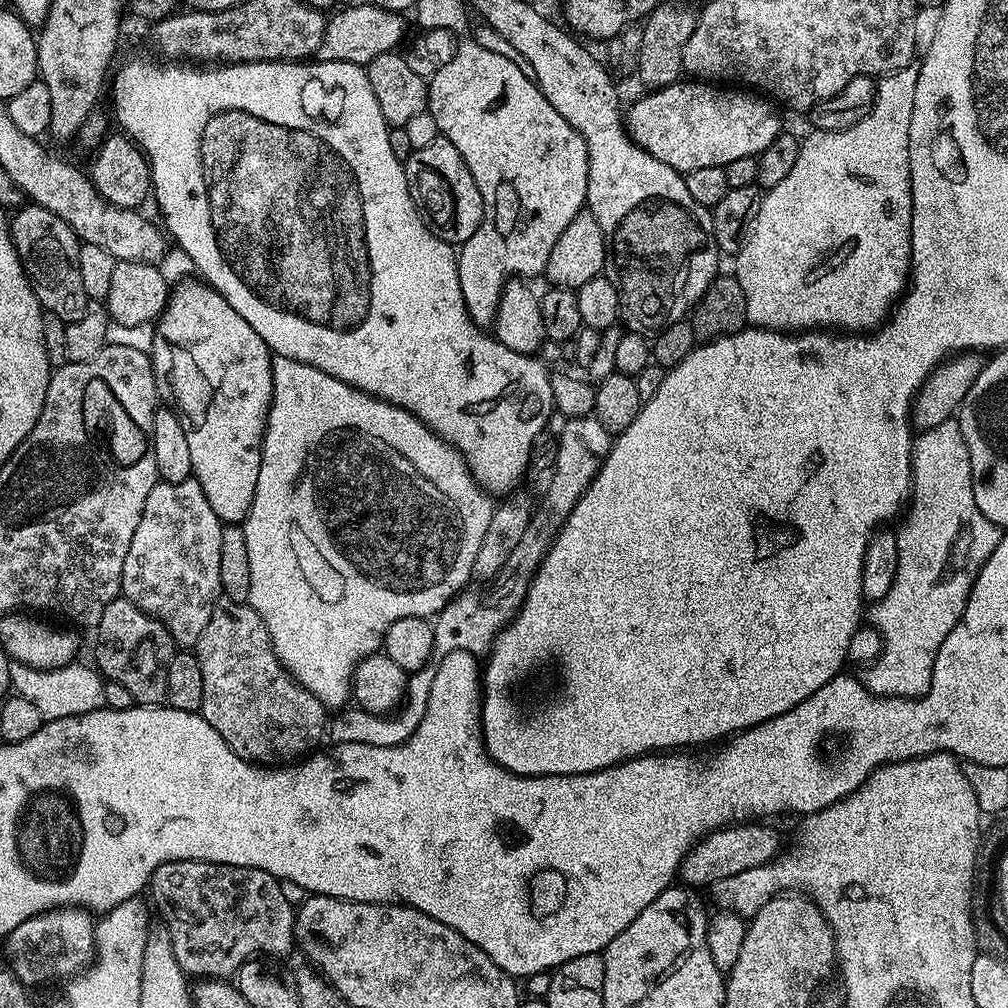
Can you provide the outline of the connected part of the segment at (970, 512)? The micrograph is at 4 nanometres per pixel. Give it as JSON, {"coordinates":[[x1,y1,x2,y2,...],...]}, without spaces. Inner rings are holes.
{"coordinates":[[953,418,934,426,930,430,930,436,932,440,917,439,912,446,914,495,907,509,908,521,898,528,896,537,900,559,896,581,886,598,871,605,872,620,884,639,884,649,881,650,880,657,862,673,862,679,876,696,915,698,932,689,938,650,942,642,946,642,946,634,950,634,950,630,954,630,954,626,962,618,968,593,974,586,980,567,986,562,986,558,990,558,990,554,994,554,994,546,998,546,1002,535,1000,525,986,519,974,502,970,454,959,419]]}

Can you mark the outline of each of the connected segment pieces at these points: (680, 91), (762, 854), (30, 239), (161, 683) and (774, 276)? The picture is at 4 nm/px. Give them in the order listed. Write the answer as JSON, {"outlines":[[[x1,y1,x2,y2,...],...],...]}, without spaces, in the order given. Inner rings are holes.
{"outlines":[[[708,82,684,83,667,84,664,88,649,91,649,96,634,101,632,109,627,109,626,112,626,127,634,143,646,149,660,162,666,162,666,166,670,166,675,172,683,174,698,170,701,166,723,168,734,162,734,158,759,157,766,146,770,146,770,142,780,136,780,116,767,104,769,101,763,95,753,94,748,90,733,90,728,86,713,86]],[[744,822,741,828,725,826,704,837,700,843,689,850,687,858,680,866,679,879,693,889,707,889,718,878,734,878,734,874,742,874,742,870,750,870,754,866,769,864,782,851,780,832,776,828,767,828,764,822]],[[31,202,25,203,11,217,10,227,16,253,41,309,58,314,65,324,82,318,90,301,86,290,82,290,82,274,78,270,78,250,82,241,76,231,62,222,58,214,50,214,50,210]],[[117,598,114,602,110,602,110,606,106,606,106,610,102,610,102,618,94,635,96,635,97,660,95,663,108,680,122,682,122,686,126,686,126,690,134,694,137,705,160,706,167,701,166,678,170,670,170,662,176,657,178,645,166,630,166,626,162,626,162,622,158,622,153,616,134,606,134,602]],[[909,66,898,70,897,72,889,72,883,77,876,86,876,101,870,110,870,114,866,118,862,118,862,122,858,122,854,126,850,126,841,132,821,132,819,130,809,131,809,136,803,137,800,145,800,153,798,154,798,162,794,162,794,170,790,170,790,174,786,174,786,178,782,178,782,182,778,182,778,186,767,189,764,192,764,201,758,210,758,222,754,222,754,230,750,234,750,238,746,242,746,246,735,257,736,269,734,275,742,286,746,294,746,314,748,315,748,324,758,328,774,328,777,332,797,333,805,330,843,330,848,334,864,334,869,330,879,329,880,325,888,319,893,311,894,305,904,295,909,283,910,273,912,270,912,183,910,182,910,118,914,114,914,90,918,86,919,67]]]}

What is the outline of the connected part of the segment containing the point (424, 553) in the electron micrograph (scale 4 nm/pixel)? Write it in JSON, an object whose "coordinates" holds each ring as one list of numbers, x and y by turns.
{"coordinates":[[276,356,272,362,272,405,268,411,268,429,264,431,264,449,262,450,262,466,258,470,258,490,254,494,254,502,248,511,247,520,243,521,242,527,246,534,246,547,250,554,250,594,247,603,251,604,252,609,262,618,262,622,266,626,266,630,272,639,272,645,276,651,276,657,280,659,286,669,296,681,306,690,310,690,310,694,314,694,314,698,318,698,324,703,325,709,340,708,352,696,352,678,356,675,356,667,358,667,366,657,373,655,383,645,386,630,390,630,390,626,394,626,394,622,398,622,398,618,410,618,411,616,422,616,425,618,435,617,437,612,441,612,448,605,449,600,457,595,465,587,464,584,469,579,473,579,474,573,472,567,474,560,478,558,478,552,482,546,482,538,486,538,486,526,490,526,490,518,492,517,493,501,490,499,489,493,485,491,480,484,477,483,472,469,468,467,463,453,459,452,452,445,447,444,445,440,436,435,428,425,422,423,414,414,410,414,406,410,402,410,398,406,394,406,385,400,379,400,376,396,370,395,357,388,351,388,346,382,342,382,338,378,334,378,330,374,326,374,322,370,318,370,314,366,310,366,306,362,298,362,294,358,286,358,285,356]]}

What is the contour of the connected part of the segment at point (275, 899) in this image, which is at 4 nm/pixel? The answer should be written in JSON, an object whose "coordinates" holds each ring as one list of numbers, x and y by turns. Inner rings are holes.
{"coordinates":[[175,860,158,866,150,881,151,892,156,899,157,910,168,916,166,927,172,939,174,958,189,977,232,978,244,963,259,957,259,952,268,956,284,956,294,948,296,912,294,906,286,902,280,881,269,872,205,860]]}

